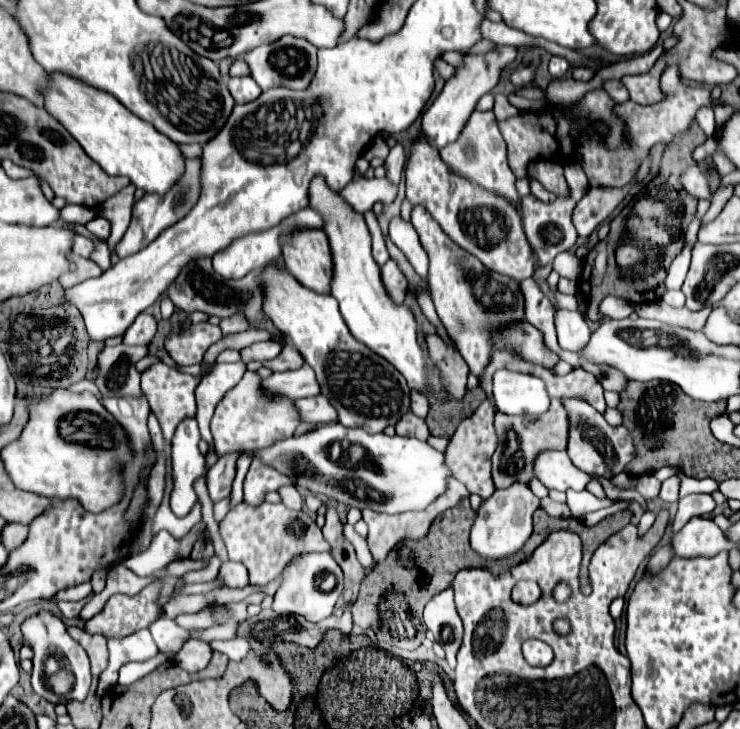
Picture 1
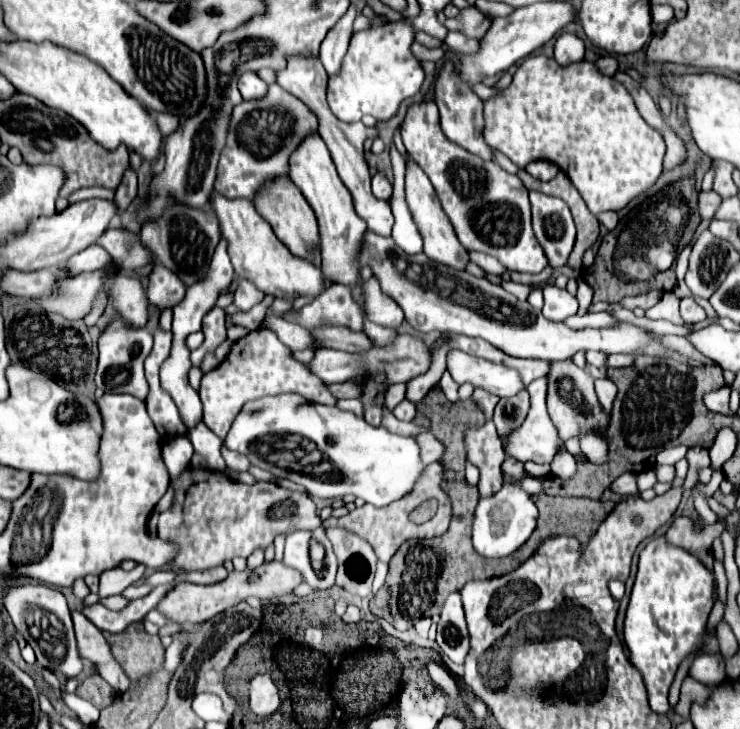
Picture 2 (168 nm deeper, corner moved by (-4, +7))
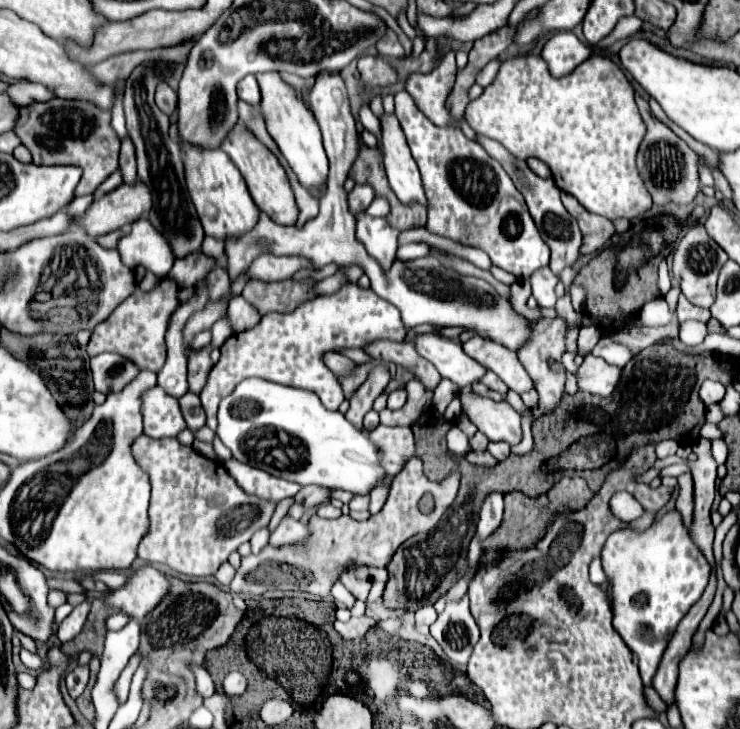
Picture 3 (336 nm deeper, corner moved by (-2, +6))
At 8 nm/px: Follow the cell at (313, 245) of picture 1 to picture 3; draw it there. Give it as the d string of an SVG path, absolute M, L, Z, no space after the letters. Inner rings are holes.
M238 122L238 126L234 126L234 130L230 130L230 134L226 134L226 142L222 142L220 150L224 150L230 156L230 160L236 164L236 168L244 176L254 204L262 212L266 212L274 222L292 226L298 218L298 208L296 208L296 200L294 200L294 194L292 194L292 188L288 182L286 170L278 162L278 158L242 122Z

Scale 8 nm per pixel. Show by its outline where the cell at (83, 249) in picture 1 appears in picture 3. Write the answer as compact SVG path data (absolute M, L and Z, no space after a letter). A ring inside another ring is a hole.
M140 218L126 228L126 236L118 242L118 250L128 268L134 270L136 266L144 266L158 278L166 276L176 260L174 254L170 254L170 246L166 246L166 240L150 226L148 218Z

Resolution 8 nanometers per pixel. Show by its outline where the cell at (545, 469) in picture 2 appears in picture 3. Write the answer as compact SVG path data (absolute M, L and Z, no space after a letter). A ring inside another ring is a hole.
M531 410L529 411L529 413L521 415L523 438L518 445L511 447L511 452L513 452L514 454L526 454L530 452L534 447L534 439L533 439L533 434L531 431L531 424L530 424L531 417L532 417Z

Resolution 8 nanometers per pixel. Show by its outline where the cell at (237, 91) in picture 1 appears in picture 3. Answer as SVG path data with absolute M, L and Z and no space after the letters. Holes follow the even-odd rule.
M248 74L246 78L242 78L238 82L238 98L242 98L244 102L248 102L252 106L260 104L260 86L252 74Z

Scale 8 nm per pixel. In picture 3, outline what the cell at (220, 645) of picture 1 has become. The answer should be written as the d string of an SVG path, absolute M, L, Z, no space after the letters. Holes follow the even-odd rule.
M136 653L129 660L115 684L115 692L120 704L123 704L128 698L132 677L140 664L140 660L140 654Z

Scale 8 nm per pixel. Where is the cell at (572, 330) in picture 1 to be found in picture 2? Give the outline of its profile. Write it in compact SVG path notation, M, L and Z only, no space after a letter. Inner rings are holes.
M556 285L544 287L544 317L556 323L564 323L564 319L578 313L578 299L570 295L566 289L560 289Z

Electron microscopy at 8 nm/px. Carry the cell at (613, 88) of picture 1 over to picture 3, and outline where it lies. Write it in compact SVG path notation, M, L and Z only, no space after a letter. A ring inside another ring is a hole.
M636 96L642 120L646 124L646 136L642 146L638 148L636 166L642 174L646 190L650 192L654 204L690 204L696 194L700 192L698 180L698 160L700 156L682 140L678 138L666 124L656 120L648 108L648 102L642 96Z

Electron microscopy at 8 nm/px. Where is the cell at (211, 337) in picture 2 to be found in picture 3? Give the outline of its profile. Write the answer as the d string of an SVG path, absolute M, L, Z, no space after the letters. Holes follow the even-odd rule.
M210 346L202 348L198 354L194 354L188 362L188 388L194 394L200 394L200 390L206 386L206 378L212 370L212 360L210 360Z

